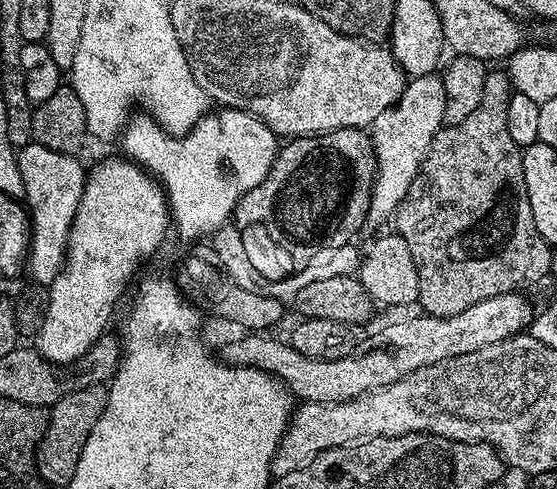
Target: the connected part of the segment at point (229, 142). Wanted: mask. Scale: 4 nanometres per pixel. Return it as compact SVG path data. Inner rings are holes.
M216 108L204 115L192 126L188 134L173 136L156 123L150 116L133 117L122 131L123 153L137 166L144 167L168 195L171 221L180 229L184 238L200 238L225 229L224 221L233 217L236 205L250 188L266 178L276 158L278 136L262 120L241 110Z

